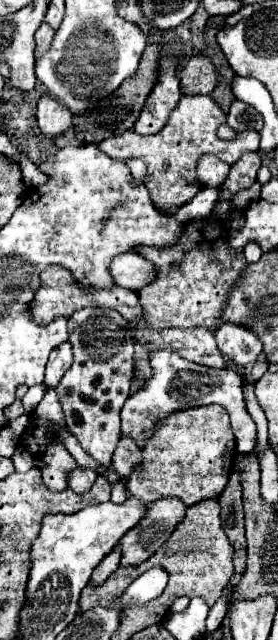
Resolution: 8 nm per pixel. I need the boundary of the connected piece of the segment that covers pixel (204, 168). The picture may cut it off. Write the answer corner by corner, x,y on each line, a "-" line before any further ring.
204,155
200,161
198,161
198,179
206,185
206,187
220,187
228,175
228,165
222,163
218,157
214,155

